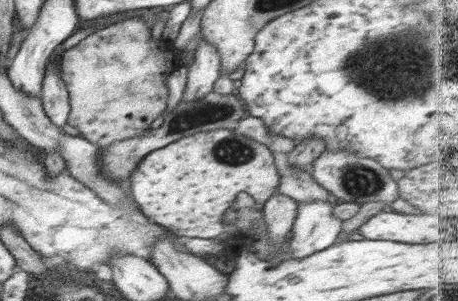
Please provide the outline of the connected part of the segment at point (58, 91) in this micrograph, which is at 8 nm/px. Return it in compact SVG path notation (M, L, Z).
M50 59L42 81L40 100L47 117L62 130L68 123L70 112L69 94L66 83L61 79L55 60Z

